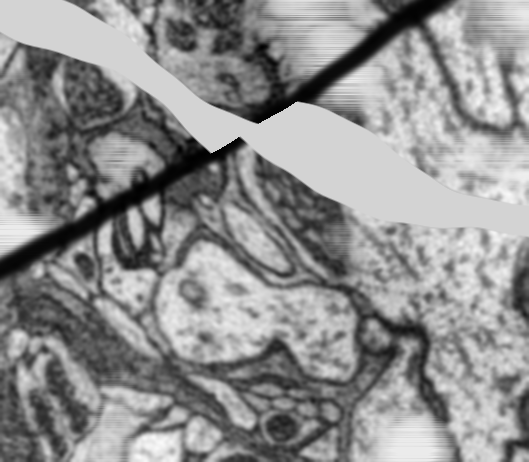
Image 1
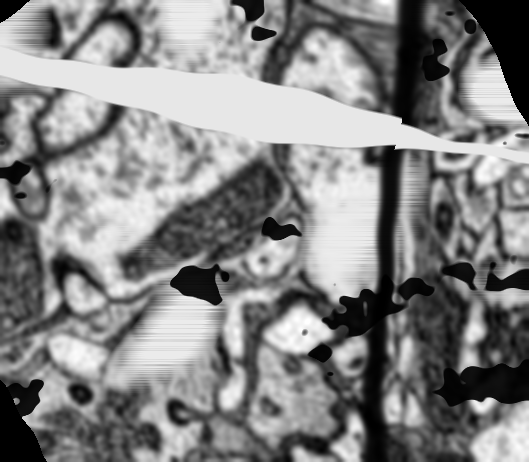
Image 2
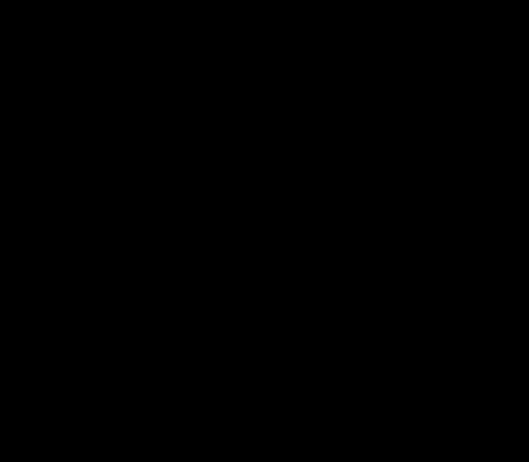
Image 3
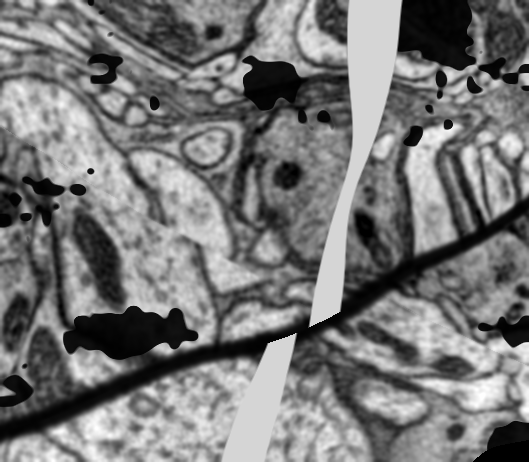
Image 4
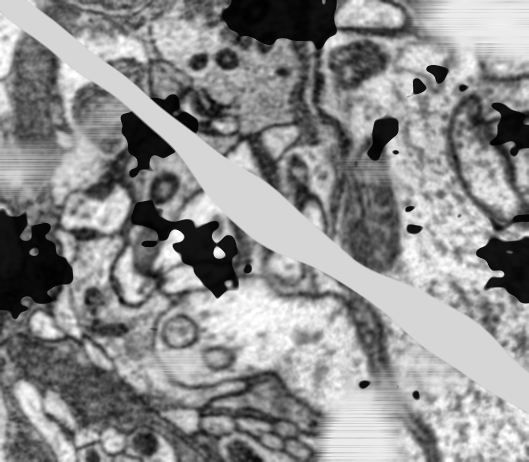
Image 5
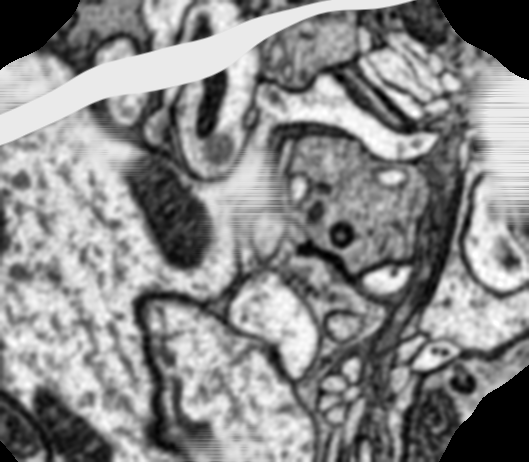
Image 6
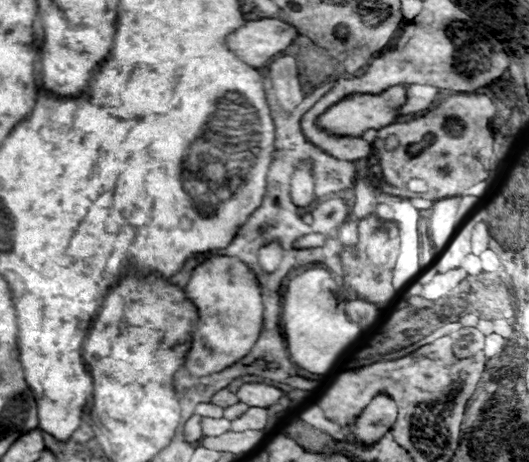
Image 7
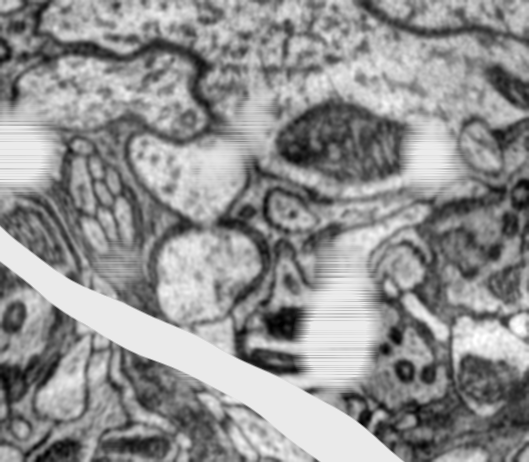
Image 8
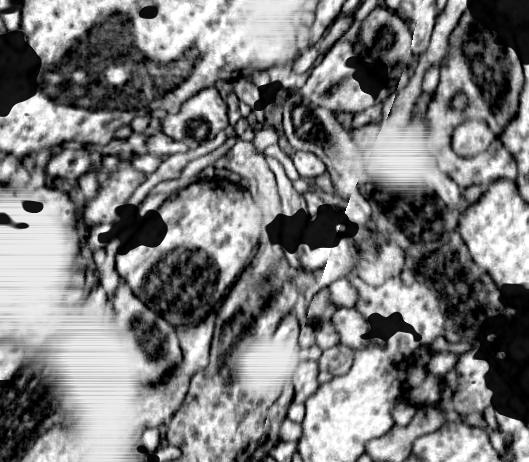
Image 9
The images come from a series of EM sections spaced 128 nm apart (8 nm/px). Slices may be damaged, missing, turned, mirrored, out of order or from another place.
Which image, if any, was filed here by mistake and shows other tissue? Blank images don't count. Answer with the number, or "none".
9

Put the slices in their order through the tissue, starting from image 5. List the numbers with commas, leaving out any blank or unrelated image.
5, 2, 1, 8, 7, 6, 4

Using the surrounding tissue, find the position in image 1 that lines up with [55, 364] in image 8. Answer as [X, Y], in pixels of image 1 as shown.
[175, 456]

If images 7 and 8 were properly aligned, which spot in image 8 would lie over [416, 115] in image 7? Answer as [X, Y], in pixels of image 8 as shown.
[427, 342]

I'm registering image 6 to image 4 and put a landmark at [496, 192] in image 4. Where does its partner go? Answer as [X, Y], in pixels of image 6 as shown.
[399, 65]

